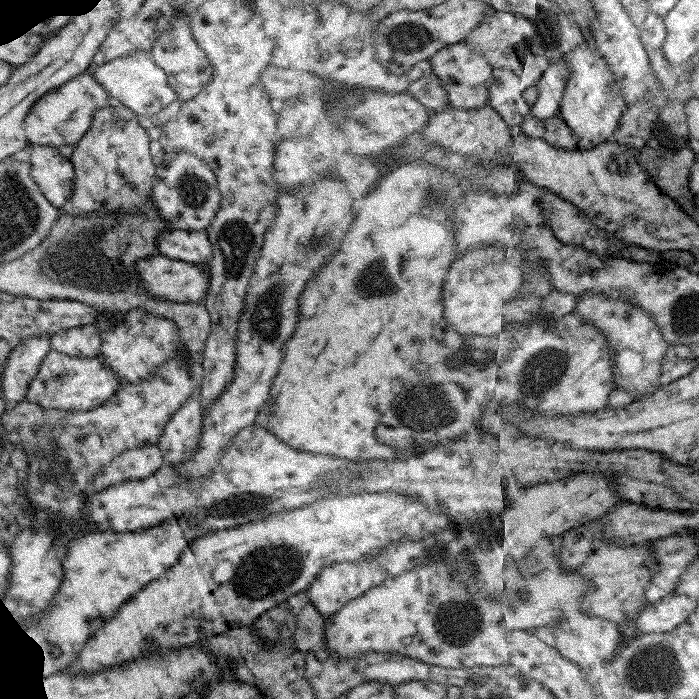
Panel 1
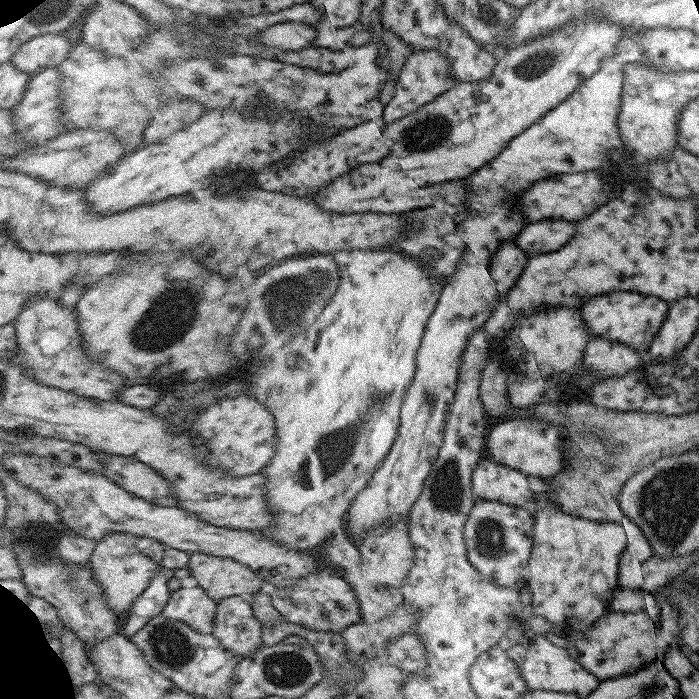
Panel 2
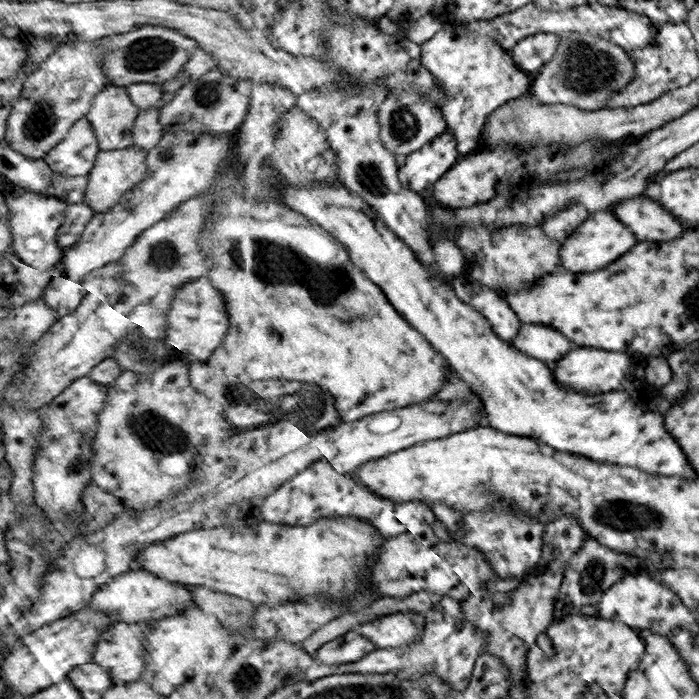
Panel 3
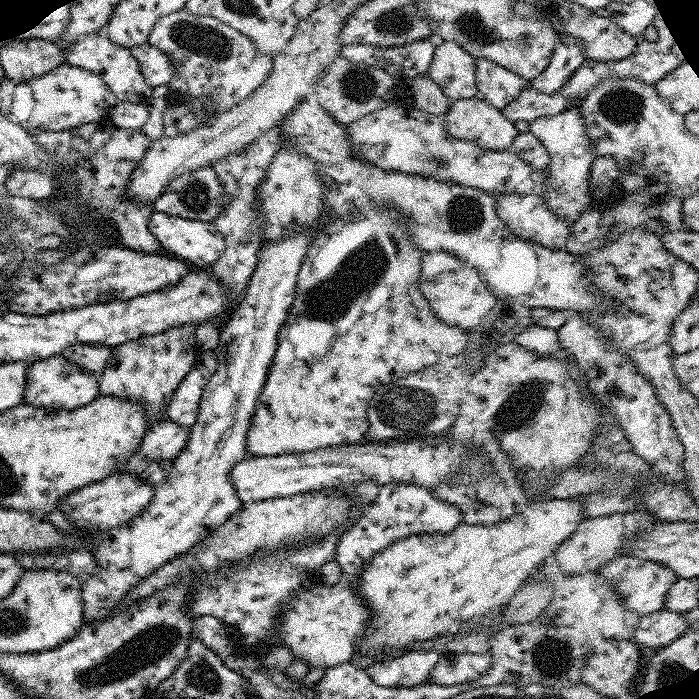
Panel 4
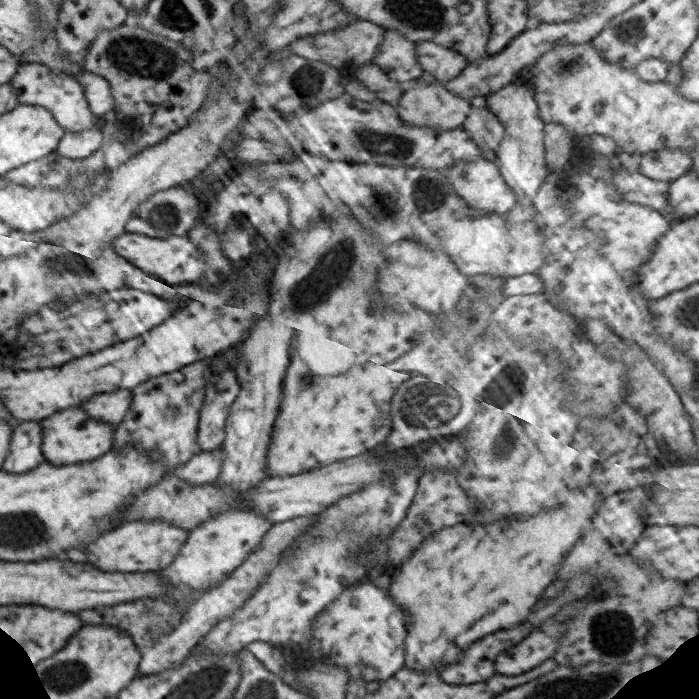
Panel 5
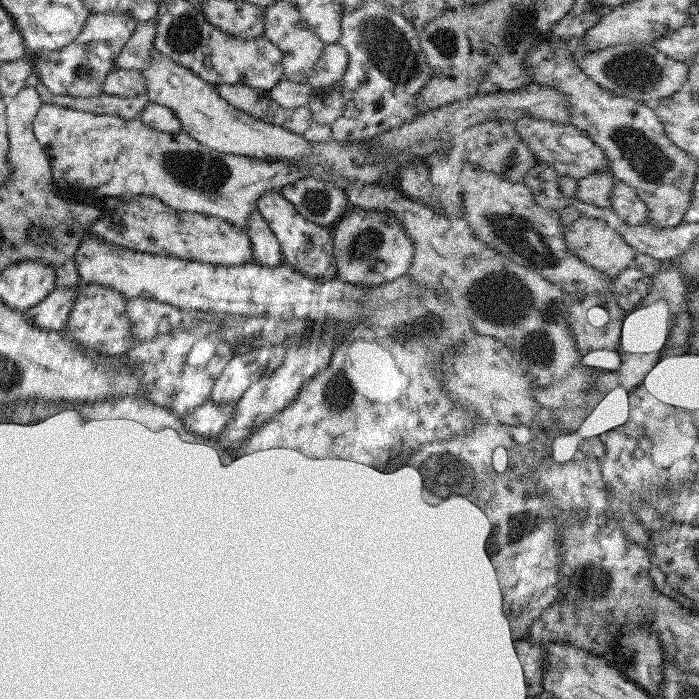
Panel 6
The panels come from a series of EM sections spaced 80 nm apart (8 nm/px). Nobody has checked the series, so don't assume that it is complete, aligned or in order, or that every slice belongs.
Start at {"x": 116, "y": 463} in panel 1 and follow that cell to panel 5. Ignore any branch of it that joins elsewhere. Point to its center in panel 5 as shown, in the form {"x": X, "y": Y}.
{"x": 203, "y": 468}

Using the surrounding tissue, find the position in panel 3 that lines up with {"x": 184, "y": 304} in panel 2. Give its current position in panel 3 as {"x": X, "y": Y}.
{"x": 163, "y": 434}

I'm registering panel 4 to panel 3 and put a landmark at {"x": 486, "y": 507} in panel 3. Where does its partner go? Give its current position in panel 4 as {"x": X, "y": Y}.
{"x": 276, "y": 575}

